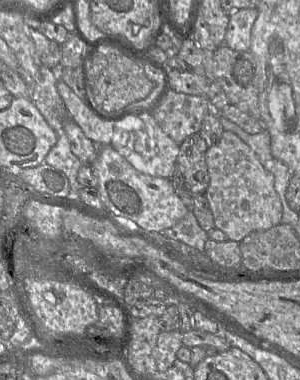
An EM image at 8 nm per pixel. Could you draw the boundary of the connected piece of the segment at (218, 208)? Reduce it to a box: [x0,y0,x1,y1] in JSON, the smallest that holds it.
[205,130,283,242]

